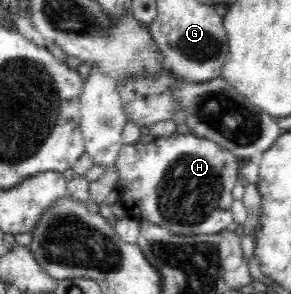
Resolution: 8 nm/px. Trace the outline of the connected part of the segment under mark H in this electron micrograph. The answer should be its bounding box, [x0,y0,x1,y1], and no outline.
[114,134,238,235]

